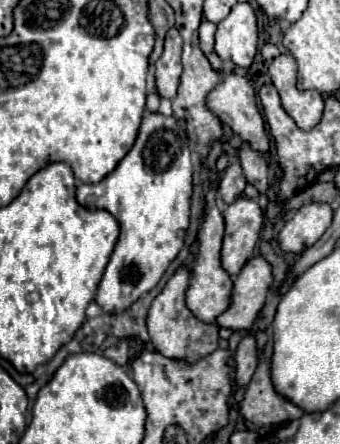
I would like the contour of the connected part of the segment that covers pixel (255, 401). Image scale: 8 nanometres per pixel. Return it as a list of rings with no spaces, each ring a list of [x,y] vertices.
[[[262,358],[256,374],[246,386],[244,400],[240,402],[240,414],[256,426],[278,426],[286,420],[300,418],[304,412],[274,390],[270,380],[270,364]]]

